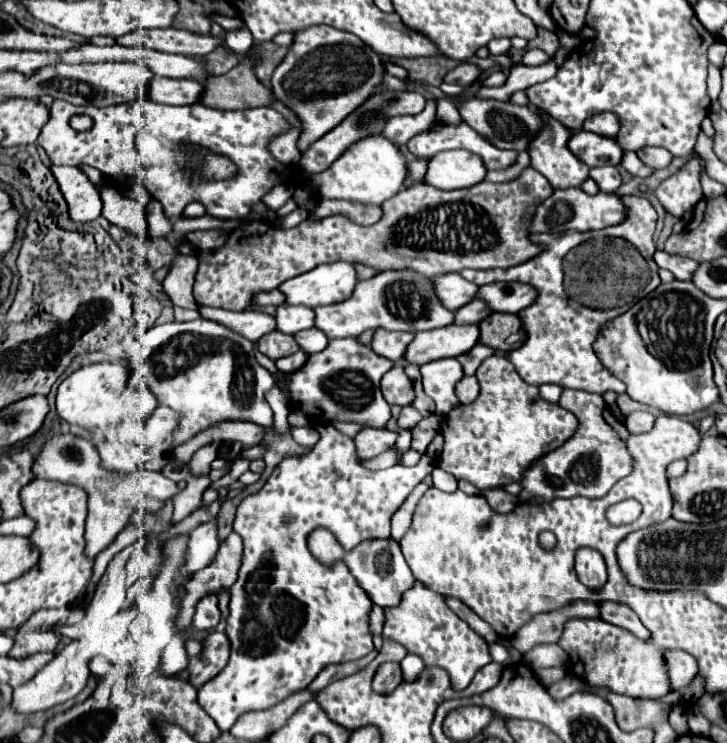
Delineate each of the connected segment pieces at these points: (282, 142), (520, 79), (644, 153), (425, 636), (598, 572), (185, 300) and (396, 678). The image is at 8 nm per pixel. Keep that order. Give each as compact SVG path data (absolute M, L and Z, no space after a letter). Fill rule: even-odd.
M295 126L291 130L287 130L287 134L279 134L279 138L271 138L269 150L271 150L273 158L285 166L291 166L291 164L297 166L297 162L301 158L299 150L295 146L297 138L299 138L299 128L295 128Z
M547 60L539 66L527 66L527 64L513 64L513 70L507 78L507 82L499 88L481 88L477 92L477 96L481 98L495 98L495 100L509 100L509 94L517 92L517 90L525 90L529 84L539 84L545 82L549 78L553 78L557 74L557 64L555 60Z
M643 148L637 152L639 160L643 160L645 166L651 166L653 170L663 170L671 162L671 154L665 148Z
M415 582L415 586L403 594L399 606L385 608L383 638L391 638L403 644L411 654L421 656L425 666L445 668L451 676L455 690L467 688L475 672L479 672L481 666L491 662L487 642L447 608L445 598L441 594L429 590L421 582Z
M579 548L577 558L575 558L575 570L579 580L587 588L601 588L607 582L607 570L605 570L605 560L603 556L593 550L593 548Z
M177 254L169 264L167 278L163 280L163 290L179 308L197 310L197 302L193 300L193 294L191 294L197 266L199 266L199 260L193 254L191 256Z
M387 662L387 664L383 664L383 666L377 668L375 678L373 678L373 690L379 692L379 694L389 694L401 682L403 682L401 666L397 662Z

